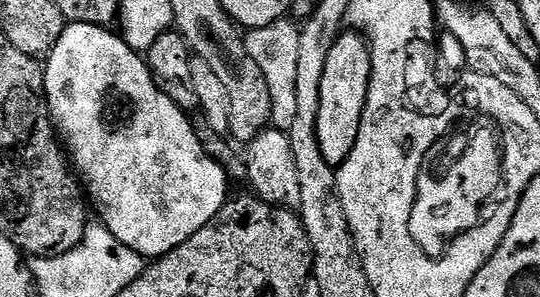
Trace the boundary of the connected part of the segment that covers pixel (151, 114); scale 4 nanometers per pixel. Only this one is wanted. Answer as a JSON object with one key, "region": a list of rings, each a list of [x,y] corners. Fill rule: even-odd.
{"region":[[[67,23],[64,26],[57,45],[53,45],[50,55],[46,56],[45,59],[45,86],[48,100],[56,101],[55,99],[59,99],[59,107],[58,103],[52,106],[51,120],[55,123],[55,130],[74,170],[77,172],[78,178],[81,180],[82,186],[85,188],[86,194],[89,196],[90,202],[93,204],[94,210],[96,207],[100,217],[103,218],[100,219],[102,226],[107,227],[109,233],[113,233],[113,237],[117,237],[117,241],[121,241],[121,245],[138,251],[144,260],[154,261],[160,255],[177,249],[177,245],[189,241],[189,237],[193,237],[193,233],[197,233],[202,227],[209,225],[209,221],[213,221],[213,217],[217,217],[217,213],[229,199],[229,194],[227,195],[228,172],[213,157],[209,157],[205,153],[205,149],[195,132],[195,124],[189,118],[188,112],[183,111],[169,96],[161,91],[155,83],[155,78],[151,76],[146,58],[140,52],[134,51],[122,34],[114,35],[113,32],[114,30],[106,27],[98,27],[88,23]]]}

